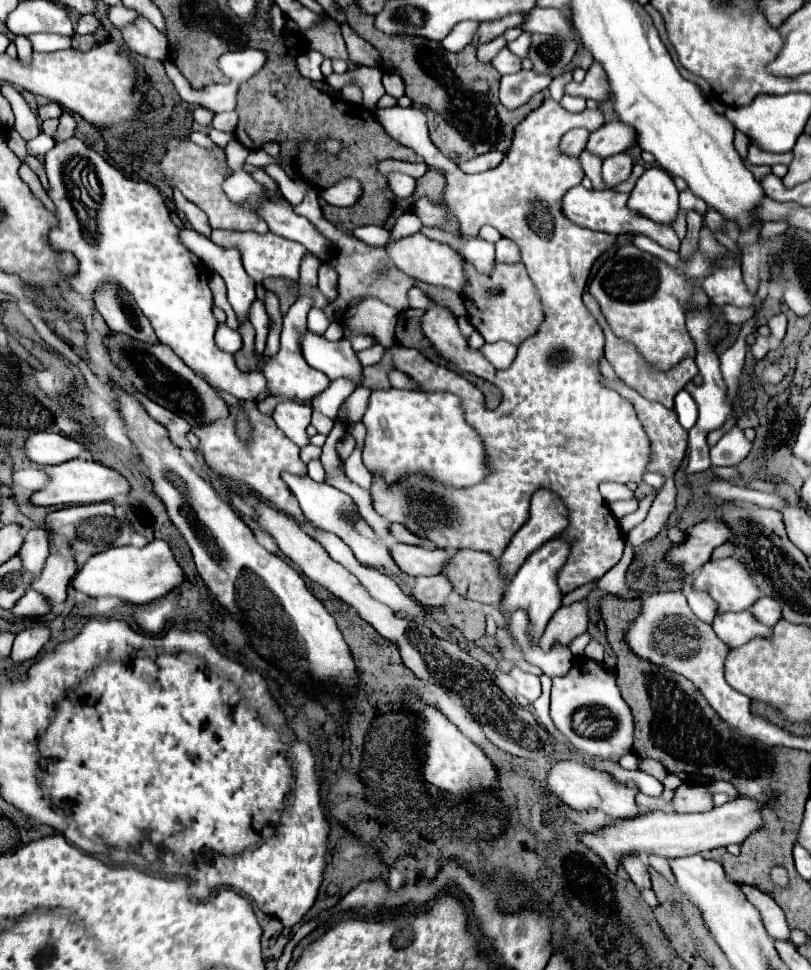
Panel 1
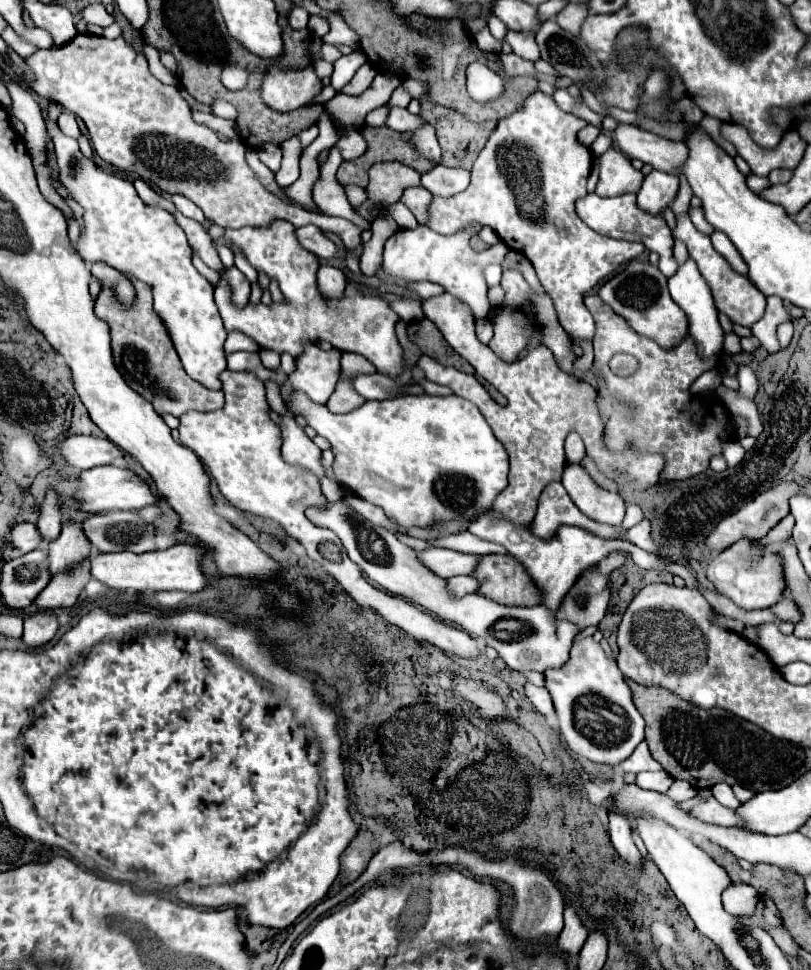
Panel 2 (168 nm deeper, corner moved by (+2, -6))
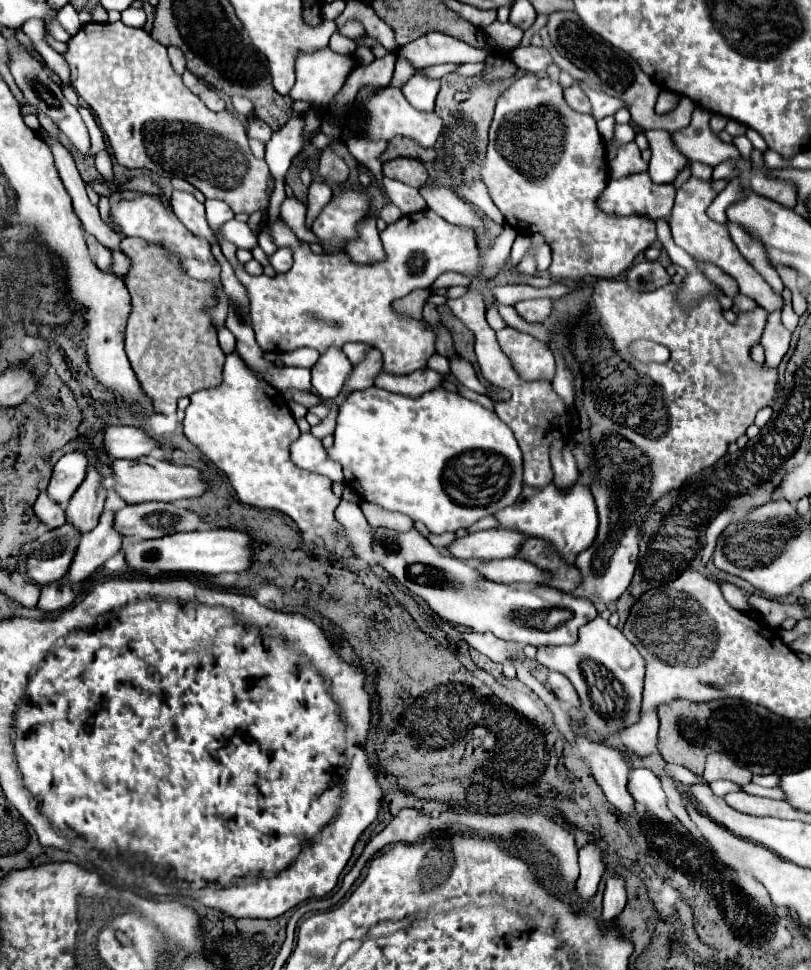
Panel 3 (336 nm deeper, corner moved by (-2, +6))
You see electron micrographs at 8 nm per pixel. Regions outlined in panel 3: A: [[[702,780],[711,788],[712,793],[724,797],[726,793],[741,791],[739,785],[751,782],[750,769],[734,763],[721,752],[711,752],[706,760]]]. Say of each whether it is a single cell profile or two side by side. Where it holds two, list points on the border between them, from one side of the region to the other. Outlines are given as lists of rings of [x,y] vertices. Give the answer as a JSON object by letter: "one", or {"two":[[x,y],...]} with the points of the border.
{"A":{"two":[[707,783],[723,778],[734,781],[738,785]]}}

